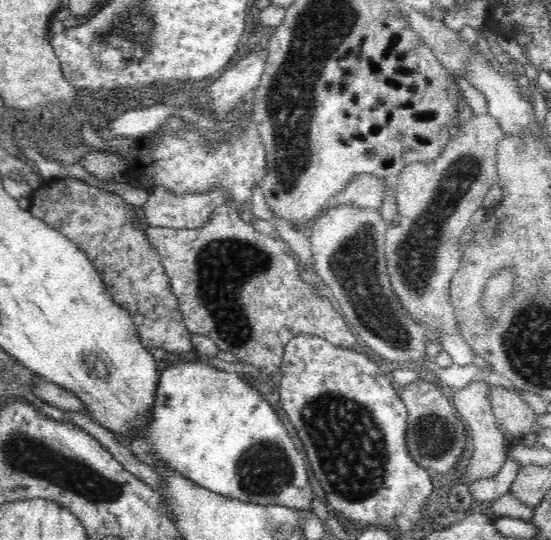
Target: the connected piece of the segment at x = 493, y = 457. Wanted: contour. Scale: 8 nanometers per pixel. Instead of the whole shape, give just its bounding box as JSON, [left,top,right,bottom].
[452,379,507,484]

